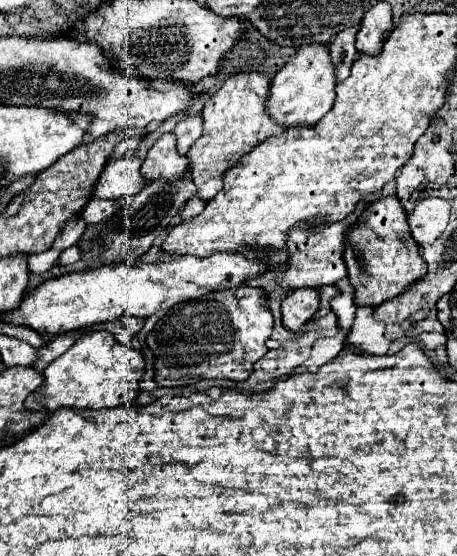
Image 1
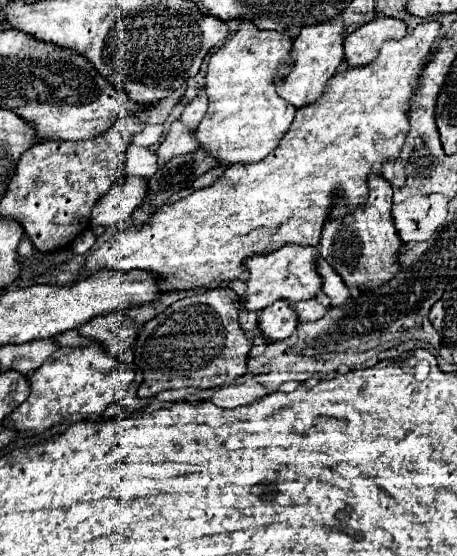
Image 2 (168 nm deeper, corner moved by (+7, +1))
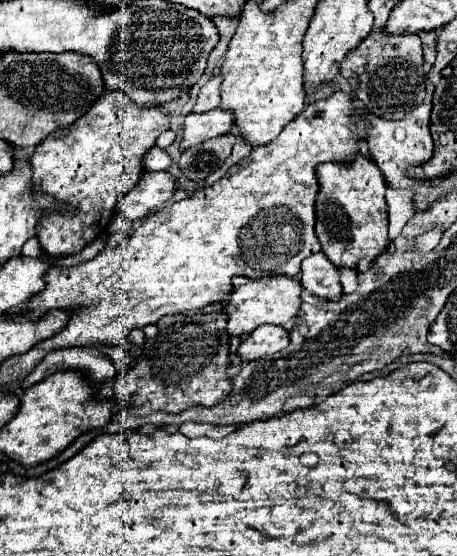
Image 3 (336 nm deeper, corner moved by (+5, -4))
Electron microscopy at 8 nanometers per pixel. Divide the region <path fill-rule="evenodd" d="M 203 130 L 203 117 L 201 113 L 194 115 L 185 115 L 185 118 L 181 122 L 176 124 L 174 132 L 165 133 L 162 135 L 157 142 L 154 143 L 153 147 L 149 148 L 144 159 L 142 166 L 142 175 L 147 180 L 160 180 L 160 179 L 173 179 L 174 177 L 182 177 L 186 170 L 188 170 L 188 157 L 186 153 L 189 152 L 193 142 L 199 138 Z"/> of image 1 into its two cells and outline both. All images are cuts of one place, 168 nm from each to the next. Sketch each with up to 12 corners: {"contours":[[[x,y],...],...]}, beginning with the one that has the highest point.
{"contours":[[[201,113],[185,115],[174,128],[179,153],[202,134]],[[175,132],[149,148],[142,166],[147,180],[182,177],[188,157]]]}

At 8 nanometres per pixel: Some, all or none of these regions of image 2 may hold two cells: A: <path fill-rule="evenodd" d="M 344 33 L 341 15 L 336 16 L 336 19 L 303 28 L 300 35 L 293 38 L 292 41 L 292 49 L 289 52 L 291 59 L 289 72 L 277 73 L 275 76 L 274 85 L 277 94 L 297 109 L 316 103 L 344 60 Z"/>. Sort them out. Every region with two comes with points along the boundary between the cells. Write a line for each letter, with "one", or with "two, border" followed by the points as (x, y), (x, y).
A: one

